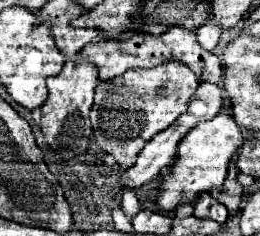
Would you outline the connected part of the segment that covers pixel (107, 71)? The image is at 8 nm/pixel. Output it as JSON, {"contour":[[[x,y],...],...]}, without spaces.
{"contour":[[[170,28],[162,36],[150,36],[150,34],[134,34],[124,40],[100,40],[90,42],[80,52],[82,58],[88,58],[94,62],[100,70],[100,80],[112,80],[114,76],[120,76],[122,72],[130,68],[154,68],[162,62],[178,60],[186,64],[200,82],[214,82],[220,84],[222,78],[222,64],[216,64],[216,56],[208,50],[204,50],[196,37],[196,31],[190,32],[184,28]]]}

